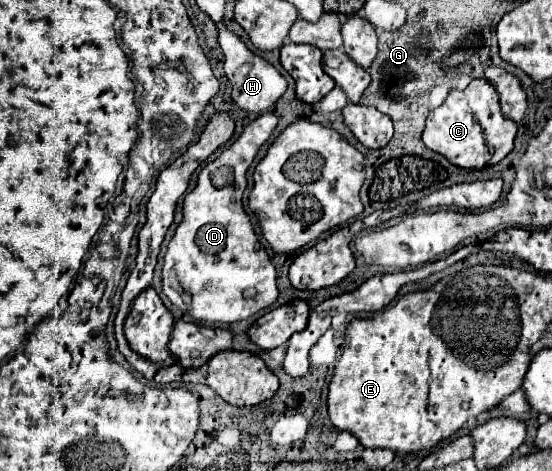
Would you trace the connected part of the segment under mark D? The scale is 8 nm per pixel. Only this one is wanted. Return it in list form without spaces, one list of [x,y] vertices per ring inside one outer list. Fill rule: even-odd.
[[[270,112],[252,120],[232,146],[224,148],[214,162],[202,168],[196,188],[184,198],[184,220],[164,254],[162,290],[174,306],[188,312],[194,320],[232,324],[272,306],[278,298],[276,270],[266,250],[258,244],[252,222],[242,208],[246,172],[276,124],[278,118]],[[220,170],[228,170],[228,184],[216,188],[212,174]]]

